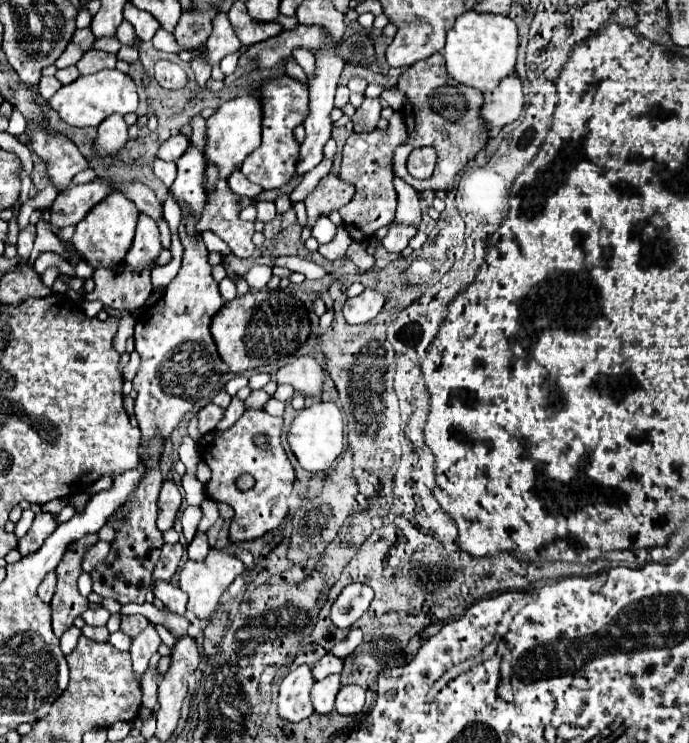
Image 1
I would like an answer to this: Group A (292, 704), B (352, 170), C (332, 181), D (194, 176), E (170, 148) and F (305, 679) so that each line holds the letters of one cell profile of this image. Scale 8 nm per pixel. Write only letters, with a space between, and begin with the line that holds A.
A F
B
C
D
E

